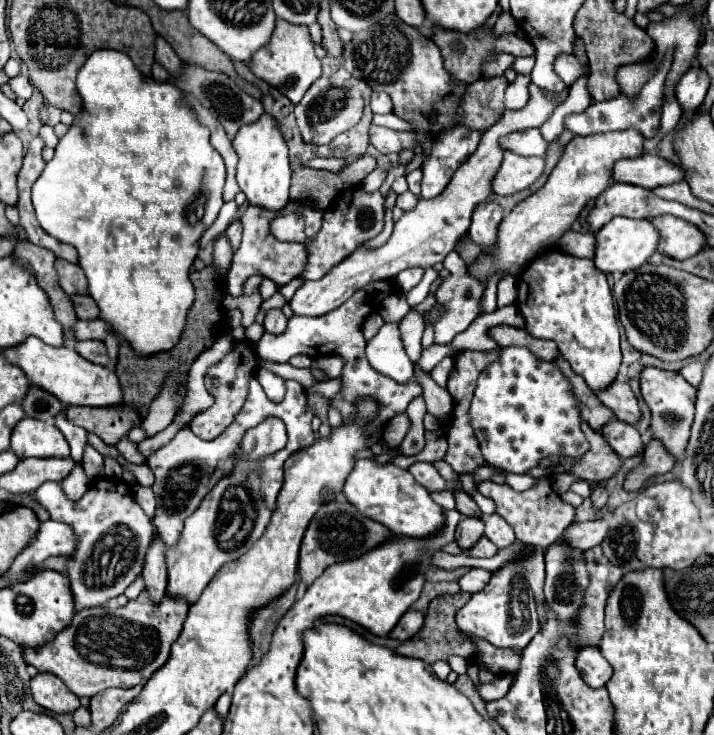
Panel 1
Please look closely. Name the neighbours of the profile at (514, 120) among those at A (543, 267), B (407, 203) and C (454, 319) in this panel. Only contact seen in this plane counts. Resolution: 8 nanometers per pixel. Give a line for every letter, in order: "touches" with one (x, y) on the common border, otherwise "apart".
A: apart
B: touches (414, 207)
C: touches (447, 254)

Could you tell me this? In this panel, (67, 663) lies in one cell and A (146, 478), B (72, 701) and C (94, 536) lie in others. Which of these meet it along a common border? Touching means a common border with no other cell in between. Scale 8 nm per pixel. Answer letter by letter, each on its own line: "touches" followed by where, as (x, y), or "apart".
A: apart
B: touches (61, 681)
C: touches (90, 606)

